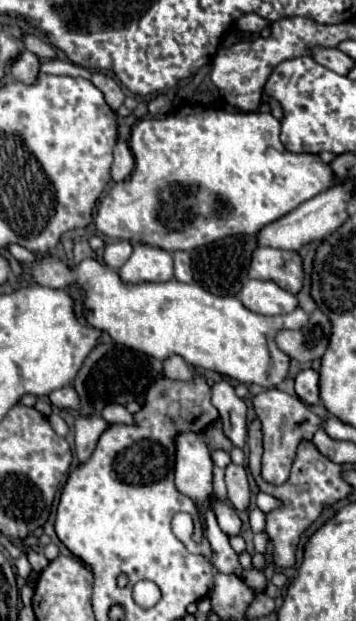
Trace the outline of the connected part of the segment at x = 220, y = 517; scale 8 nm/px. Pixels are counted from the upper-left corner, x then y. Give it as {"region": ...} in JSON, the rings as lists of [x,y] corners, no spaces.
{"region":[[[217,503],[217,505],[215,505],[215,513],[217,513],[217,523],[219,523],[219,527],[221,527],[229,537],[241,535],[241,525],[243,525],[243,523],[241,523],[237,511],[235,511],[231,505]]]}

